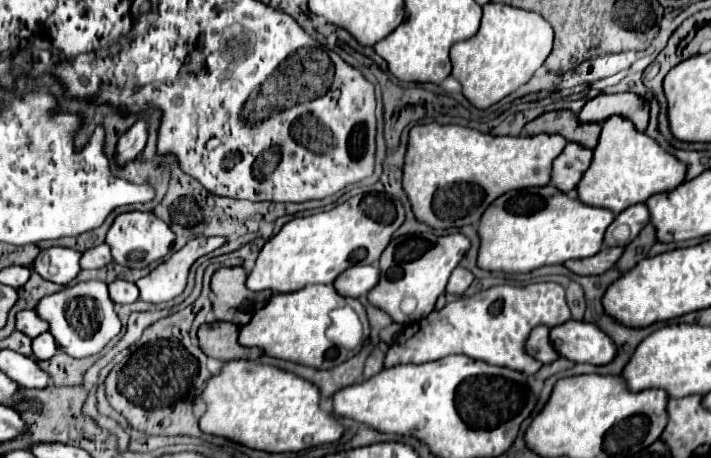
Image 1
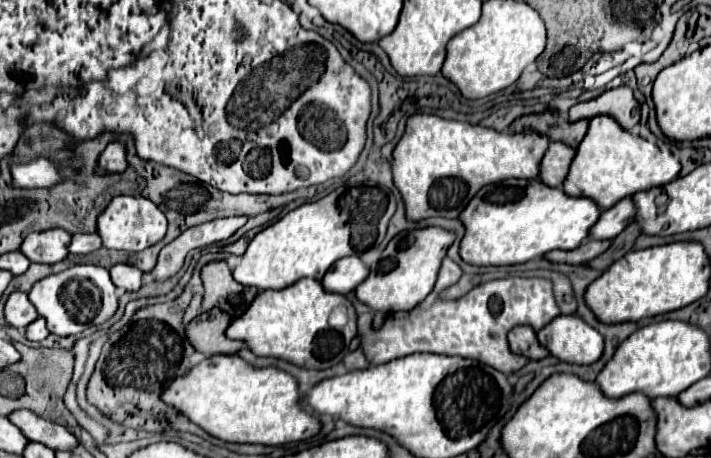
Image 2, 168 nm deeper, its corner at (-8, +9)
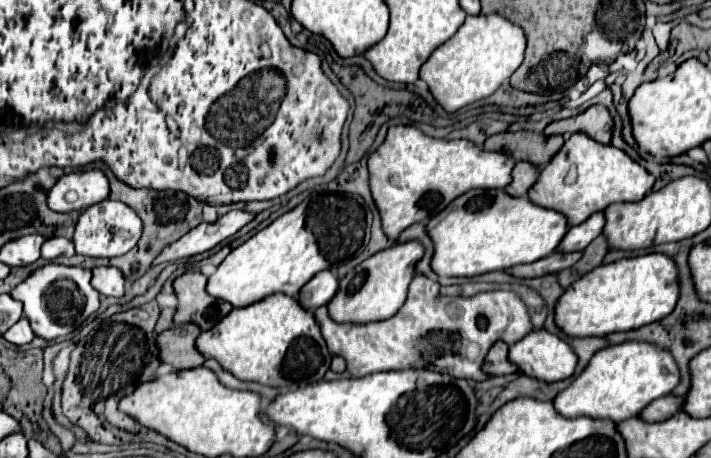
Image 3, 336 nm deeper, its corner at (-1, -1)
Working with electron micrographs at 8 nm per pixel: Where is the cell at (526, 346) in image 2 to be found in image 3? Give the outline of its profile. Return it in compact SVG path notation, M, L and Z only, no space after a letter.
M495 342L491 350L485 356L483 372L489 372L489 376L503 376L503 374L515 374L517 366L507 360L509 346L505 342Z

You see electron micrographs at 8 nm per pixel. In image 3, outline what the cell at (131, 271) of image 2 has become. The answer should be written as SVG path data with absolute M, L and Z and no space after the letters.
M97 266L91 270L91 286L103 296L121 298L125 294L125 278L115 266Z

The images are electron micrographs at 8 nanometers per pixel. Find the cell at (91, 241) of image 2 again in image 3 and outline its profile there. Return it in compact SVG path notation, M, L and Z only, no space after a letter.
M67 238L45 240L43 248L41 248L41 258L45 258L45 260L55 260L57 256L73 256L73 254L75 254L73 244Z

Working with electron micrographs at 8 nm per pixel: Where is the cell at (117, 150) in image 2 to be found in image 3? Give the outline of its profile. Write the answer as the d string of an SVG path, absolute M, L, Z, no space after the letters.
M83 170L61 176L47 192L47 206L55 212L83 210L109 196L109 182L101 170Z

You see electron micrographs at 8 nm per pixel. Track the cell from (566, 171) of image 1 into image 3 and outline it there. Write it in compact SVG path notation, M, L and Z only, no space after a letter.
M517 162L513 168L511 184L505 188L505 192L511 196L527 196L527 190L531 188L531 184L535 184L537 174L539 172L529 162Z

